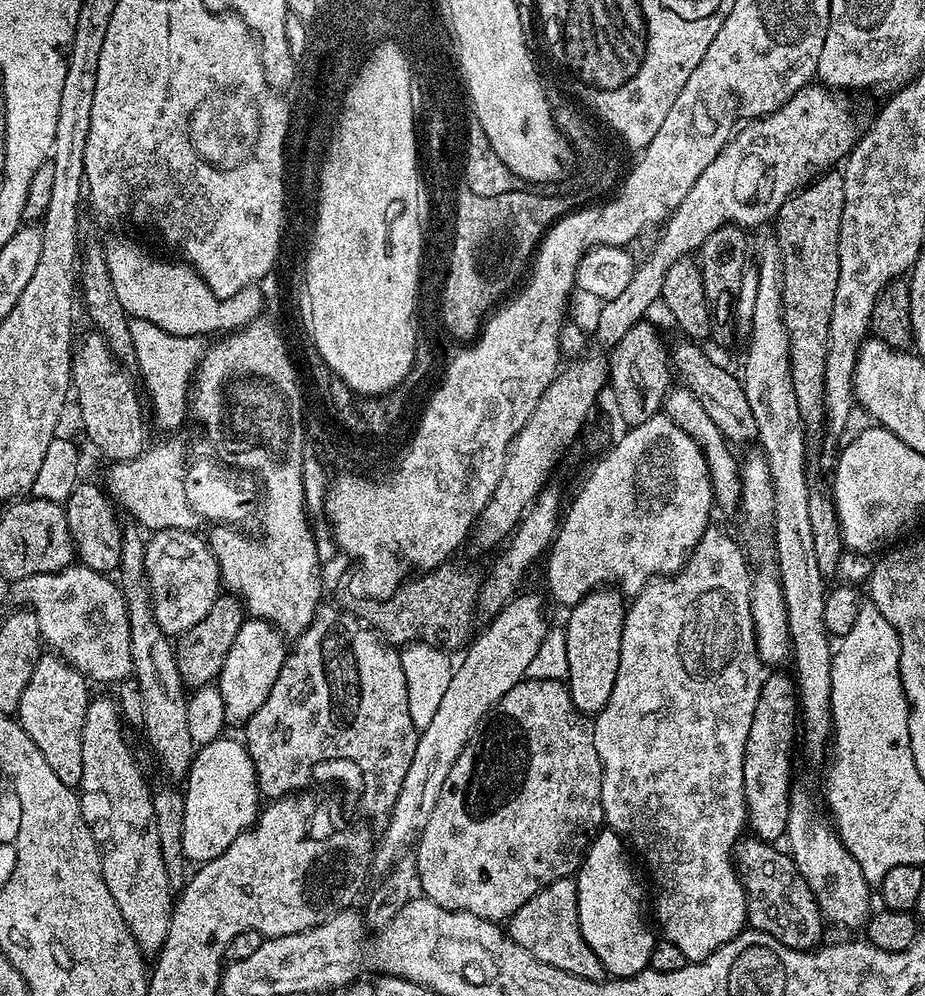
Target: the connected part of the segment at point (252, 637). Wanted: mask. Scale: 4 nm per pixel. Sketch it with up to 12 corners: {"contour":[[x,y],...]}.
{"contour":[[245,619],[218,687],[229,725],[247,724],[270,698],[286,640]]}

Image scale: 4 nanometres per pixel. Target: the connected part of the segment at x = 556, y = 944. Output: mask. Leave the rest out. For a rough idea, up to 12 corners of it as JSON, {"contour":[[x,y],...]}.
{"contour":[[563,876],[506,924],[534,958],[604,980],[578,922],[578,890]]}

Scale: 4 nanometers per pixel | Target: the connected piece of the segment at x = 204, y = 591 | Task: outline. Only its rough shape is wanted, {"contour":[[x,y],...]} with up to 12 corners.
{"contour":[[161,528],[144,547],[155,620],[169,636],[220,595],[207,541]]}

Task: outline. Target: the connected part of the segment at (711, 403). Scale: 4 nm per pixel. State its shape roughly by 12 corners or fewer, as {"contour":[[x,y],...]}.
{"contour":[[687,338],[670,363],[729,445],[756,440],[741,377]]}

